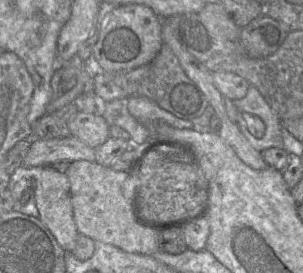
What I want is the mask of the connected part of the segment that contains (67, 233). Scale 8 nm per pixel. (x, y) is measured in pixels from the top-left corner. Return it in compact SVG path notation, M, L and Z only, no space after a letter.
M32 167L38 168L36 174L36 181L34 184L34 198L36 207L39 212L40 221L49 229L55 237L57 243L65 250L65 252L72 252L76 246L78 231L73 218L73 210L70 196L70 183L67 175L52 167Z

